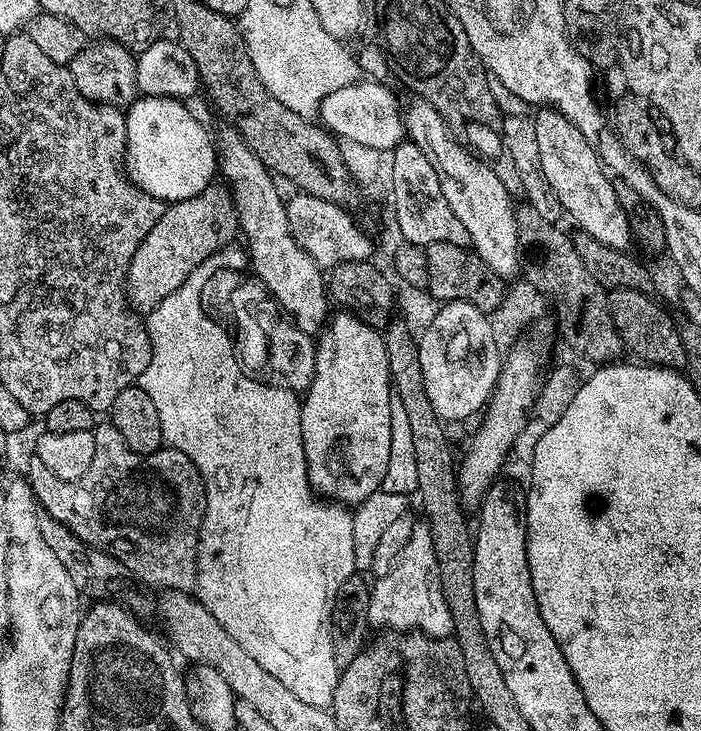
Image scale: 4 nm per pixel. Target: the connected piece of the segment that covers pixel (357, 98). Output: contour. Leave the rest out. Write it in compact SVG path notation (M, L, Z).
M361 78L350 86L342 86L342 90L334 90L319 106L319 123L341 141L358 142L381 154L391 153L406 140L404 112L395 94L380 83L372 78Z

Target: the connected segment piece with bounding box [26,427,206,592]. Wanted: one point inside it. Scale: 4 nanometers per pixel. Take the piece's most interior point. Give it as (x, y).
(146, 512)

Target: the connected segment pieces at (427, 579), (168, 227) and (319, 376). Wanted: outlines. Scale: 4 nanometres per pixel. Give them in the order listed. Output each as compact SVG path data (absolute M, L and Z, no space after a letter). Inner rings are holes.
M416 523L410 534L410 542L406 542L406 550L402 550L394 570L379 577L375 583L371 585L369 625L376 627L377 624L380 630L389 632L423 632L425 636L434 638L452 636L450 606L446 606L446 598L442 594L434 538L427 523Z
M219 183L209 184L206 190L194 194L194 198L169 203L165 207L162 218L158 218L158 222L154 222L150 234L146 234L146 238L142 238L138 250L134 250L134 258L130 258L130 266L124 279L124 292L128 295L129 305L137 313L153 312L158 306L158 302L162 302L162 298L170 298L170 294L174 290L178 290L178 286L182 286L182 282L186 282L186 278L190 278L190 274L201 267L199 264L203 260L205 263L215 252L231 245L235 241L232 240L235 236L237 239L236 203L232 200L231 191L223 183L220 183L221 185Z
M340 310L337 313L325 323L315 341L314 378L303 393L300 406L302 446L312 491L329 501L357 506L370 498L370 494L381 491L386 476L390 461L390 400L394 387L383 335L351 312Z

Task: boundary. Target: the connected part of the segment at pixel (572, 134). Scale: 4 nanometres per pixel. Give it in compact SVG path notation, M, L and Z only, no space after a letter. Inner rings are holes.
M544 106L537 112L540 113L535 113L534 119L538 130L538 155L544 163L546 182L550 182L554 194L560 196L567 219L576 220L575 227L598 238L598 242L609 244L619 252L628 252L634 244L632 227L624 208L616 202L609 173L602 170L593 144L585 140L584 135L577 132L575 126L555 108Z

